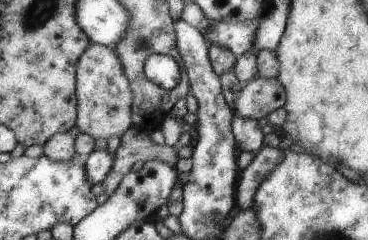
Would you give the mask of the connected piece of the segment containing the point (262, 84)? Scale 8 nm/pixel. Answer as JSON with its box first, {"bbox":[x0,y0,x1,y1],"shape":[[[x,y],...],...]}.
{"bbox":[231,77,286,120],"shape":[[[255,77],[246,83],[234,97],[231,111],[233,117],[257,120],[278,107],[283,107],[284,101],[286,101],[284,87],[277,78]]]}

